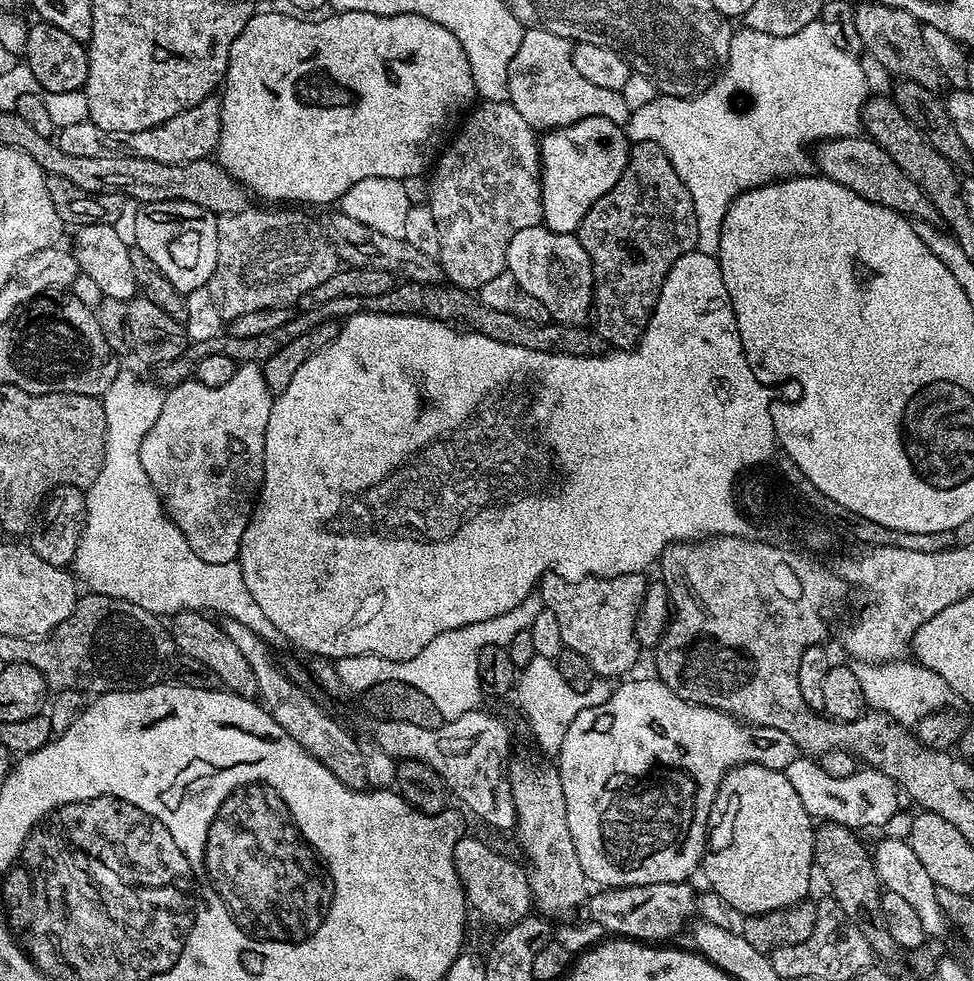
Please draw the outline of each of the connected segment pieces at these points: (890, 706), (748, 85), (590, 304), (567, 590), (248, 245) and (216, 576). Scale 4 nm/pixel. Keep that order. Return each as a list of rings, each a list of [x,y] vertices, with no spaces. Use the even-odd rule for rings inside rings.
[[[910,660],[875,664],[860,662],[855,665],[855,670],[862,685],[865,705],[871,711],[886,713],[907,728],[913,727],[930,713],[949,709],[956,700],[955,692],[940,675]]]
[[[820,22],[789,36],[771,36],[747,26],[733,31],[728,65],[702,94],[685,98],[658,94],[652,102],[628,117],[626,135],[632,142],[654,142],[666,150],[678,178],[694,198],[698,218],[696,251],[716,256],[726,210],[745,192],[760,184],[771,184],[811,173],[810,152],[804,147],[821,140],[855,136],[861,131],[864,103],[870,99],[868,80],[857,57],[838,50]]]
[[[543,226],[518,230],[514,238],[510,238],[508,247],[507,271],[514,274],[517,289],[526,294],[534,295],[546,306],[551,319],[557,324],[589,323],[594,312],[594,277],[592,275],[592,260],[586,254],[579,235],[570,232],[555,232]]]
[[[549,570],[539,582],[540,603],[549,608],[558,621],[565,648],[582,654],[597,677],[613,678],[619,672],[628,672],[642,655],[640,643],[636,640],[636,619],[646,587],[644,578],[639,572],[631,572],[625,576],[613,576],[610,580],[601,580],[598,576],[567,580]]]
[[[249,206],[241,212],[229,212],[217,219],[218,226],[218,262],[214,274],[209,278],[207,287],[210,298],[214,298],[214,307],[222,314],[225,322],[242,318],[254,310],[283,308],[295,305],[310,290],[322,286],[338,271],[338,257],[325,229],[320,228],[307,216],[307,211],[279,212],[276,206]]]
[[[122,370],[114,378],[114,382],[110,386],[110,390],[106,390],[102,397],[104,405],[104,413],[106,414],[106,450],[104,451],[104,465],[98,474],[98,478],[94,478],[92,485],[86,490],[88,501],[86,502],[86,522],[84,523],[84,532],[80,535],[78,542],[78,550],[76,551],[76,559],[74,561],[74,572],[78,577],[79,583],[84,584],[97,596],[108,596],[112,600],[125,600],[134,606],[142,606],[142,610],[152,612],[155,616],[161,618],[171,618],[178,612],[205,612],[208,614],[217,614],[216,612],[225,612],[223,615],[234,622],[242,622],[242,626],[250,626],[250,630],[254,630],[254,634],[258,634],[267,642],[279,641],[281,639],[280,632],[274,626],[274,622],[270,622],[270,618],[266,618],[266,614],[262,614],[262,609],[258,606],[258,602],[254,602],[254,598],[246,590],[246,578],[242,578],[242,570],[236,560],[230,562],[202,562],[202,558],[198,558],[198,554],[194,554],[194,550],[190,550],[190,542],[186,542],[186,538],[182,534],[182,530],[178,530],[178,526],[165,512],[163,504],[160,503],[160,496],[154,490],[154,486],[150,482],[150,478],[146,474],[146,470],[142,470],[140,465],[140,451],[142,450],[142,442],[146,438],[146,434],[150,434],[150,430],[154,426],[154,422],[158,422],[158,414],[162,414],[162,402],[164,401],[165,389],[159,383],[151,384],[148,380],[139,380],[134,373],[128,370]]]

